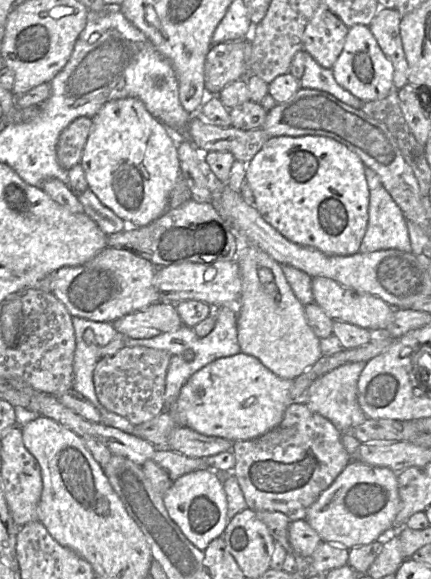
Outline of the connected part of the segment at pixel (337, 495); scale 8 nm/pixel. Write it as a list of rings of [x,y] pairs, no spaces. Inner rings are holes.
[[[352,459],[309,507],[306,520],[323,542],[349,550],[393,533],[392,524],[398,511],[397,473],[389,468],[371,466]]]

